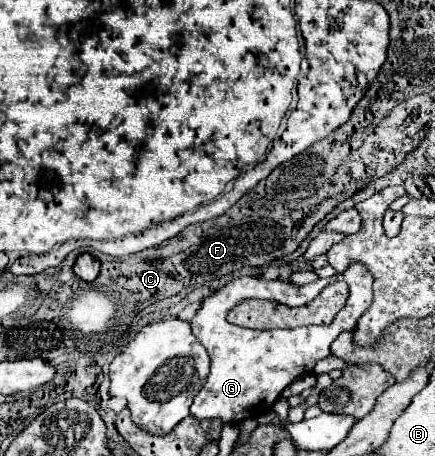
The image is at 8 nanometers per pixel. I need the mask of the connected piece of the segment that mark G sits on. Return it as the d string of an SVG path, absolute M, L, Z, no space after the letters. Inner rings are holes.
M352 264L344 274L332 278L318 278L310 284L296 286L290 280L264 280L260 276L238 276L222 286L218 292L204 298L202 308L192 318L192 334L208 350L210 374L202 390L196 394L190 416L198 420L220 418L224 424L238 424L248 418L258 418L270 410L280 398L282 390L292 380L306 376L314 370L314 364L330 354L330 344L344 330L354 330L358 318L368 310L372 302L372 274L362 264ZM336 280L344 280L350 288L350 296L342 312L336 314L330 326L304 326L292 330L248 330L226 322L226 314L244 298L266 298L290 307L299 307L312 302L320 290Z

